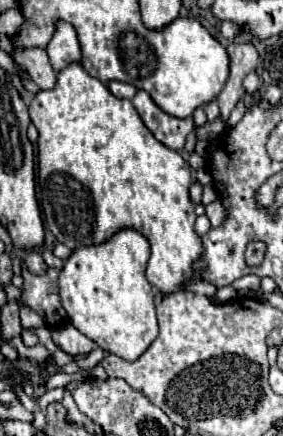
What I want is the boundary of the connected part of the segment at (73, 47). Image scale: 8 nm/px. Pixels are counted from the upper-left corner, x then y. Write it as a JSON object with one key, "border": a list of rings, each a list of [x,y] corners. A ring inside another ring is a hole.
{"border":[[[57,20],[55,32],[45,50],[49,54],[49,60],[55,72],[67,68],[71,62],[81,60],[81,46],[79,46],[75,28],[63,20]]]}

